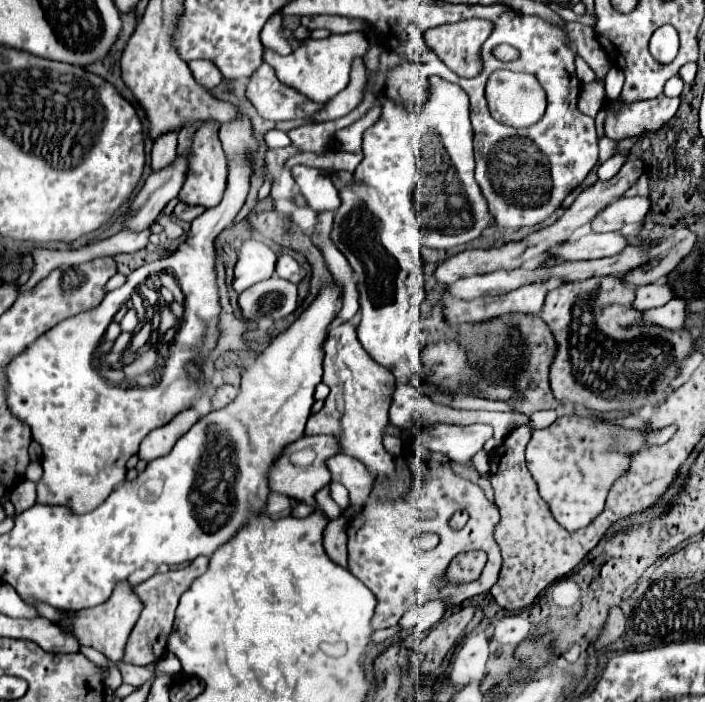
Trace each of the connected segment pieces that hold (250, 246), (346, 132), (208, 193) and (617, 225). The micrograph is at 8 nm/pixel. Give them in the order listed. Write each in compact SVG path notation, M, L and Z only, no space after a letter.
M246 240L238 250L238 262L234 266L234 290L242 292L252 284L266 280L274 274L276 252L260 240Z
M376 104L364 118L360 118L358 122L354 122L352 126L340 130L336 134L336 144L340 150L344 152L352 152L352 154L358 154L360 148L362 148L362 132L380 116L380 104Z
M204 122L196 134L194 134L194 144L192 144L192 152L190 152L190 168L188 168L188 176L184 182L184 188L180 190L180 200L186 204L198 204L204 208L214 208L220 204L224 190L226 190L226 176L228 176L228 160L226 154L220 146L218 140L218 122Z
M622 196L602 210L602 214L592 224L592 230L594 232L616 232L626 224L644 220L650 208L652 208L652 202L648 196L634 196L634 198Z

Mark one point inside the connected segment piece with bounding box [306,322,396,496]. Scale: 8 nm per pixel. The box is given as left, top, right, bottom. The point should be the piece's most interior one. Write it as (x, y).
(356, 411)

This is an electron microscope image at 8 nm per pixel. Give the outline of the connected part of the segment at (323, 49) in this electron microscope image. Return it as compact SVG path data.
M286 28L282 32L288 38L288 42L292 44L292 54L280 56L280 54L266 50L264 62L268 62L276 70L276 76L280 78L280 82L296 88L300 94L308 96L310 100L314 100L318 104L330 102L338 92L342 92L348 86L352 62L356 58L364 58L370 50L370 42L364 36L364 32L330 34L324 40L314 40L314 38L296 40L290 32L286 32Z

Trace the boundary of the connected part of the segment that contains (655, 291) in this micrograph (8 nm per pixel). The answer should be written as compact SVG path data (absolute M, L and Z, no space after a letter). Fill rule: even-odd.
M668 282L646 284L646 286L640 286L636 290L636 304L634 304L634 308L650 310L650 308L656 308L656 306L664 306L672 298L674 298L674 288Z

